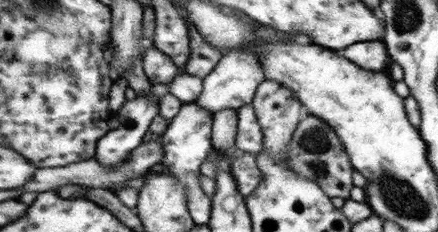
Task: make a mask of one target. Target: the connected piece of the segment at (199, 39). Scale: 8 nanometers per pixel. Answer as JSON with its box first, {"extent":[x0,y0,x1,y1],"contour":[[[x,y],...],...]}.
{"extent":[180,19,223,79],"contour":[[[185,19],[190,36],[190,57],[186,66],[180,70],[180,74],[196,75],[203,79],[217,68],[223,57],[223,50],[216,48],[198,29]]]}

